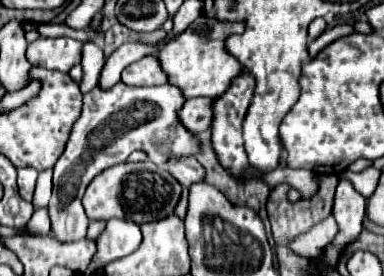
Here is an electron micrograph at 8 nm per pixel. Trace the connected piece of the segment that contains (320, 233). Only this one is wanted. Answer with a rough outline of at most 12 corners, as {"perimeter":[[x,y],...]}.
{"perimeter":[[333,216],[297,236],[289,246],[317,258],[337,232]]}

